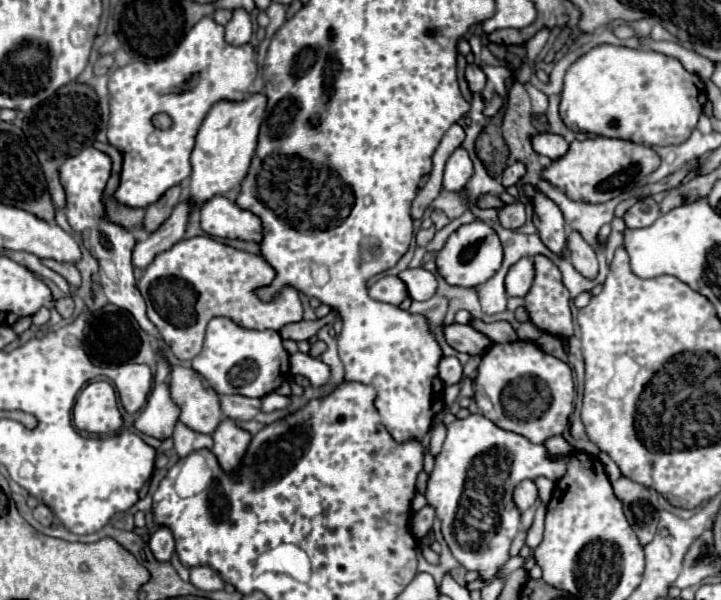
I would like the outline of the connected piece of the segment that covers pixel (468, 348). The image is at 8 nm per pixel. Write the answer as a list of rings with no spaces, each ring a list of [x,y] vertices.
[[[452,324],[452,326],[446,326],[444,328],[444,334],[446,334],[446,340],[448,344],[458,350],[458,352],[466,352],[470,356],[478,354],[486,354],[488,348],[492,346],[492,340],[486,338],[484,334],[480,334],[478,330],[474,330],[470,324],[468,326],[462,326],[462,324]]]

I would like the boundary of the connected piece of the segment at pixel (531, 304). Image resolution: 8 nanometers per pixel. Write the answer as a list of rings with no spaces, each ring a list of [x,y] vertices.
[[[542,254],[534,256],[534,270],[536,270],[536,276],[534,276],[532,288],[524,296],[524,302],[526,302],[524,306],[530,314],[530,322],[542,332],[548,332],[558,338],[570,338],[574,334],[574,324],[572,324],[572,314],[570,314],[570,294],[566,286],[562,284],[560,270],[550,258]]]

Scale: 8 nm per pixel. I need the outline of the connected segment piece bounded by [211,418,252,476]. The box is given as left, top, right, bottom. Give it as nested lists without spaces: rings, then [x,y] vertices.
[[[226,418],[224,422],[220,422],[212,438],[214,438],[214,448],[211,451],[218,458],[220,468],[226,474],[234,476],[252,436],[246,430],[238,428],[230,418]]]

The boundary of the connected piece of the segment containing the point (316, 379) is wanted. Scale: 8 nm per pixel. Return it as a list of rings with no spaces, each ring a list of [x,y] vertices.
[[[300,351],[290,356],[290,372],[306,376],[310,380],[312,388],[324,386],[330,378],[330,366],[328,364],[322,364],[320,358],[313,358]]]

